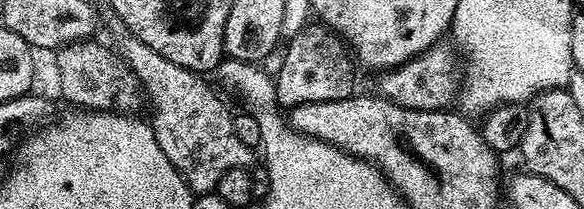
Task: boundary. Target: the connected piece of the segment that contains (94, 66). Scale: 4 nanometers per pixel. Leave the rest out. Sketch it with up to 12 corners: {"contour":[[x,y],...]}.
{"contour":[[116,49],[56,51],[62,96],[88,111],[138,113],[139,80]]}

